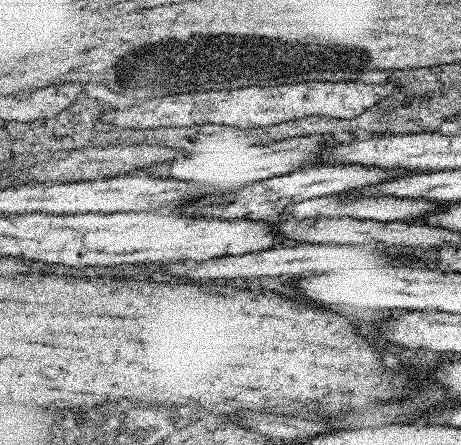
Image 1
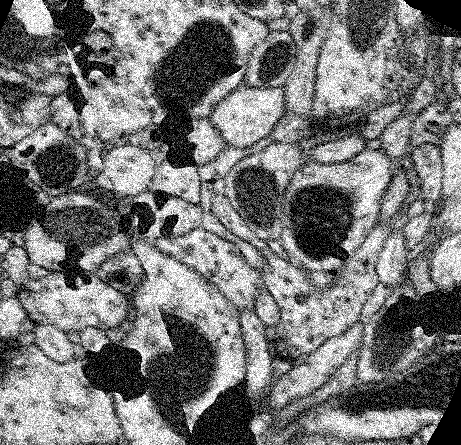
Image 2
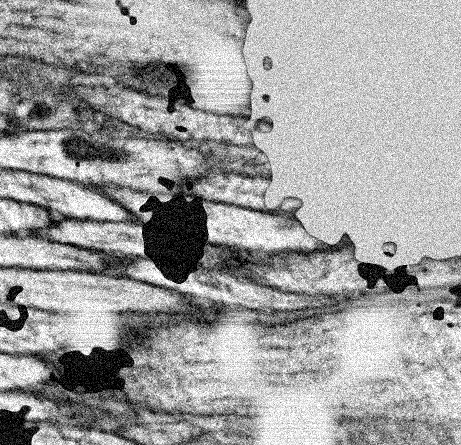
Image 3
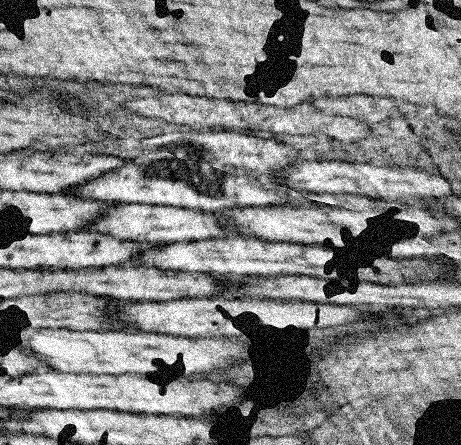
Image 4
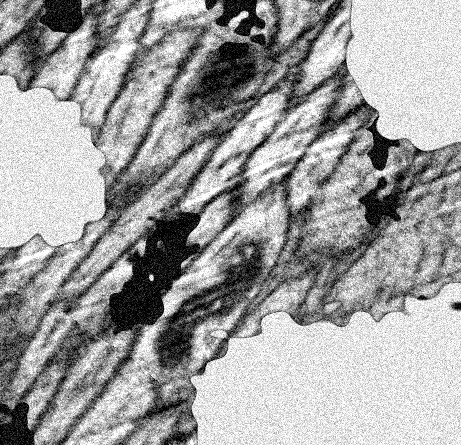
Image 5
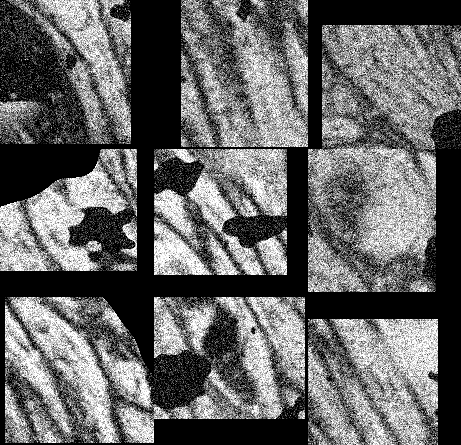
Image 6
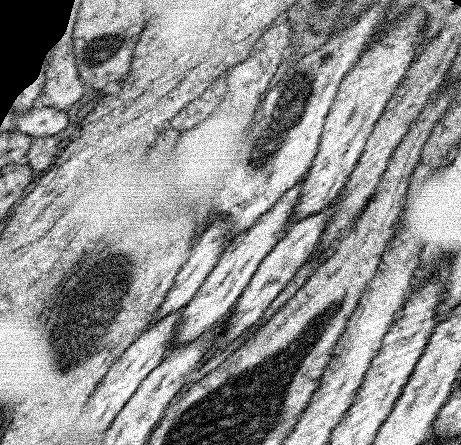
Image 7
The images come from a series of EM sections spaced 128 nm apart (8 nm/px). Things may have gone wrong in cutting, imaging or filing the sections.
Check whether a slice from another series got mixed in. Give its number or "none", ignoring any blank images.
2

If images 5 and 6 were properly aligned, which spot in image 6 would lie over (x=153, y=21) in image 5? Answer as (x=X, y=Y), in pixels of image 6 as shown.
(x=89, y=20)

